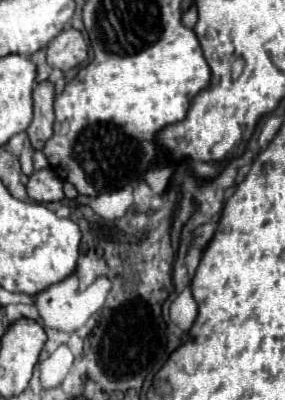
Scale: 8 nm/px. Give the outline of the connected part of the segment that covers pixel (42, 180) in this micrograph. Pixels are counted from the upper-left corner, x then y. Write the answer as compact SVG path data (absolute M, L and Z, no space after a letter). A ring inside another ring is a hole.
M52 168L34 172L26 184L26 190L28 190L28 196L36 202L62 202L64 200L62 180Z

